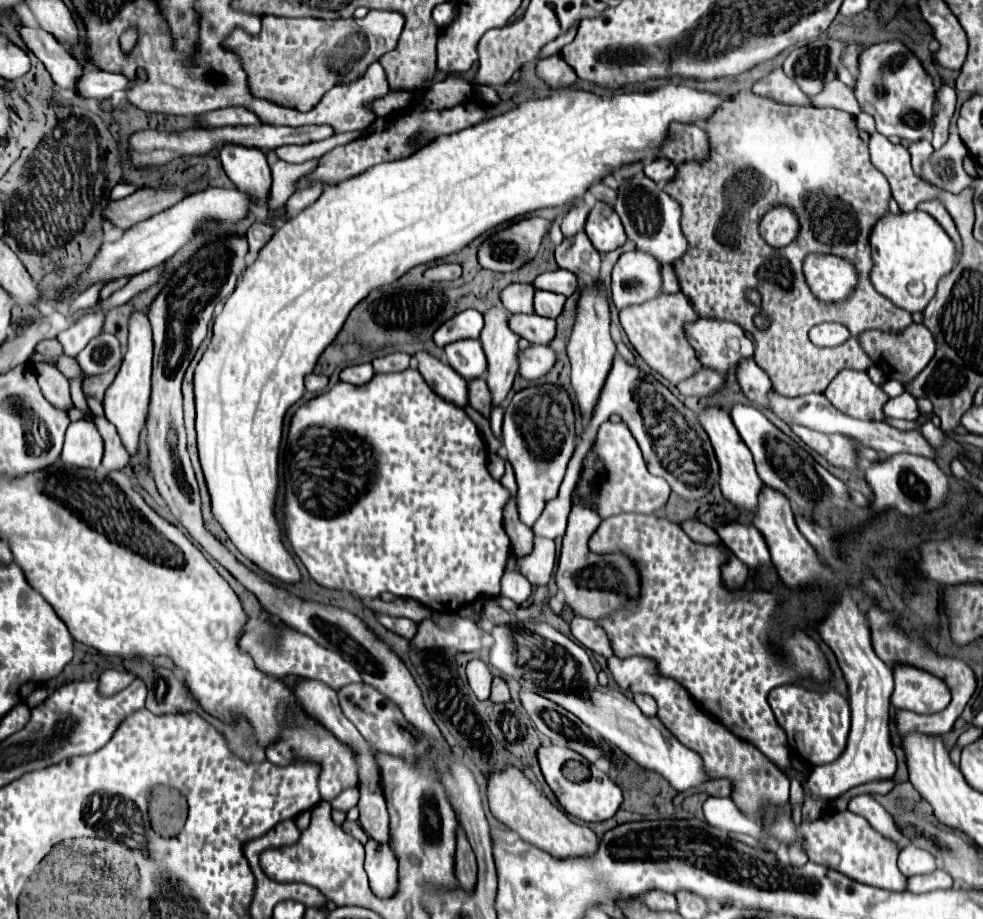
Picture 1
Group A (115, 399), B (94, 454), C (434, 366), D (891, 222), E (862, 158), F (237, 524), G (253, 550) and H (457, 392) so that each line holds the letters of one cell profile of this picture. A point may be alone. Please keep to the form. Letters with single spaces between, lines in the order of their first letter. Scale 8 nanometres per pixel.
A
B
C H
D
E
F G

